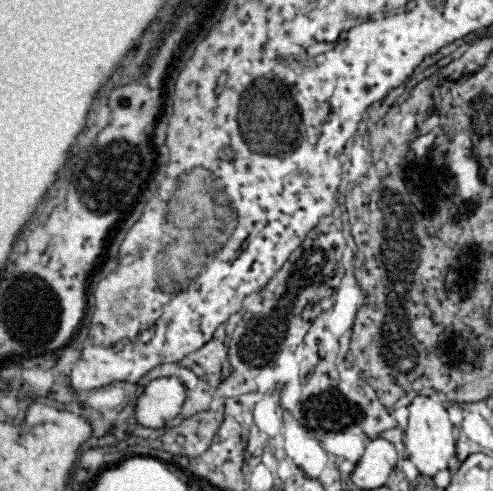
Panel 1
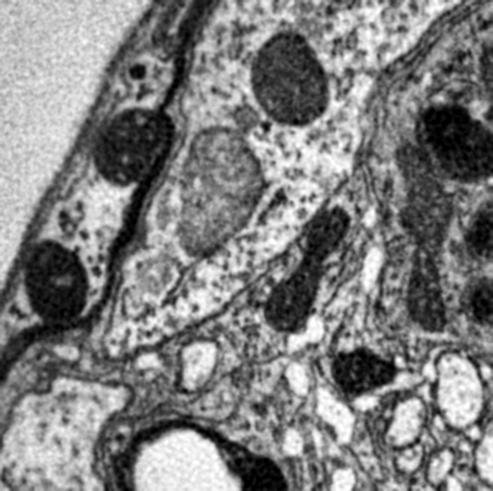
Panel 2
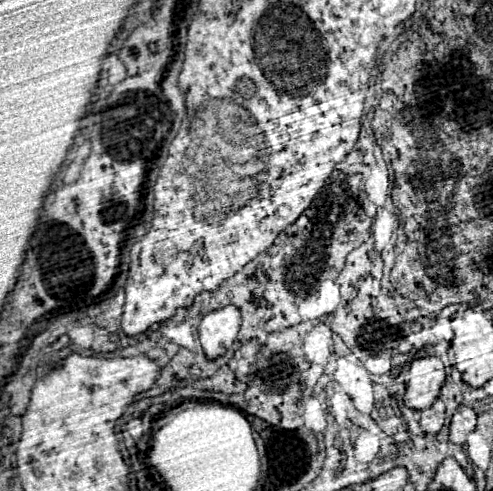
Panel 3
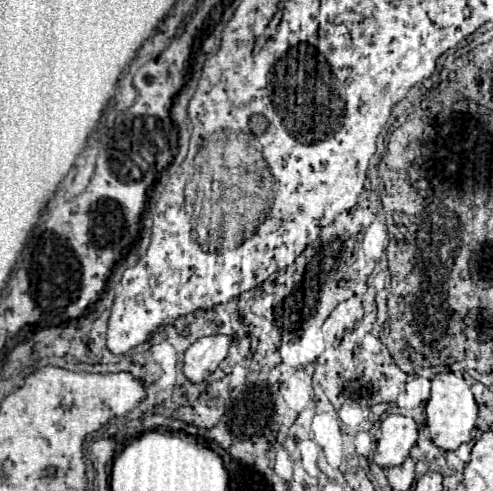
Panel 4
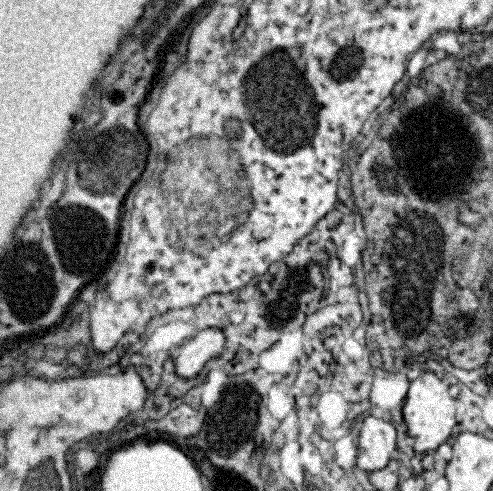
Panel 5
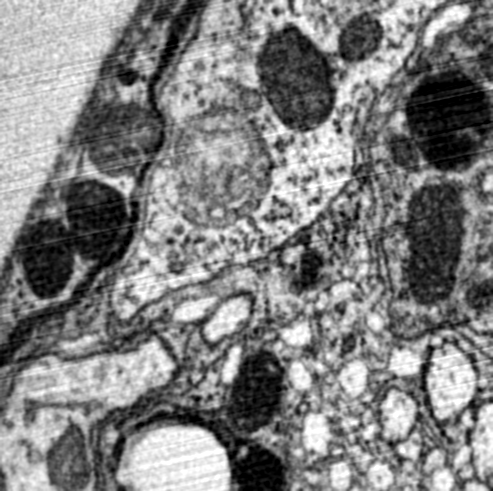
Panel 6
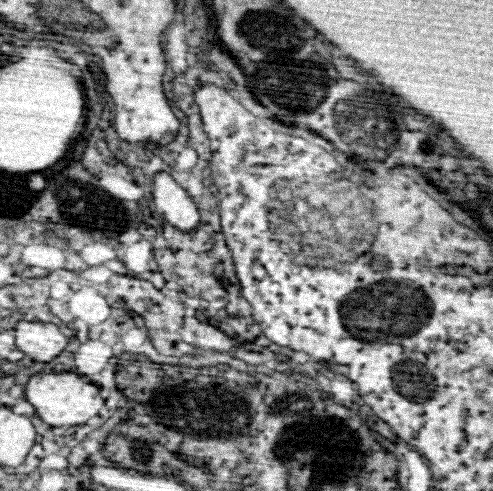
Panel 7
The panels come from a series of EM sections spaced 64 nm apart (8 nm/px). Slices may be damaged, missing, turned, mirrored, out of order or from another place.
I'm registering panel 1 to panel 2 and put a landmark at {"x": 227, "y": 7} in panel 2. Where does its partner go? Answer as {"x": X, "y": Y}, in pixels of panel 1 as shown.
{"x": 213, "y": 40}

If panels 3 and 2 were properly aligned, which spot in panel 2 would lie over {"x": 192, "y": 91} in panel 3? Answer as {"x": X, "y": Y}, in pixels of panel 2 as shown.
{"x": 191, "y": 114}

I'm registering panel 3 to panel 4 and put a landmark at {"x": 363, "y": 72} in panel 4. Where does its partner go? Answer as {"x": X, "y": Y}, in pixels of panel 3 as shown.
{"x": 345, "y": 20}

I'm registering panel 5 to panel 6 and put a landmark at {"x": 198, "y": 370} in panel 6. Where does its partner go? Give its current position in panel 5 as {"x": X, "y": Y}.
{"x": 176, "y": 393}

